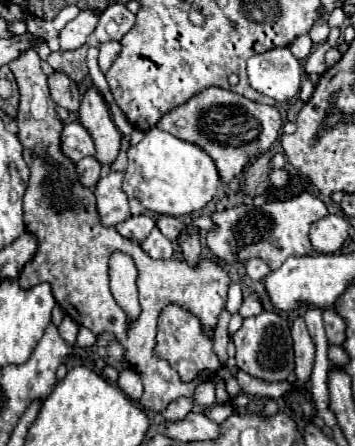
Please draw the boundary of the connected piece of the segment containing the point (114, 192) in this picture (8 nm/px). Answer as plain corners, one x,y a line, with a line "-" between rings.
109,172
97,182
93,190
97,198
99,220
105,226
115,226
131,216
129,202
121,188
121,182
123,182
123,172

